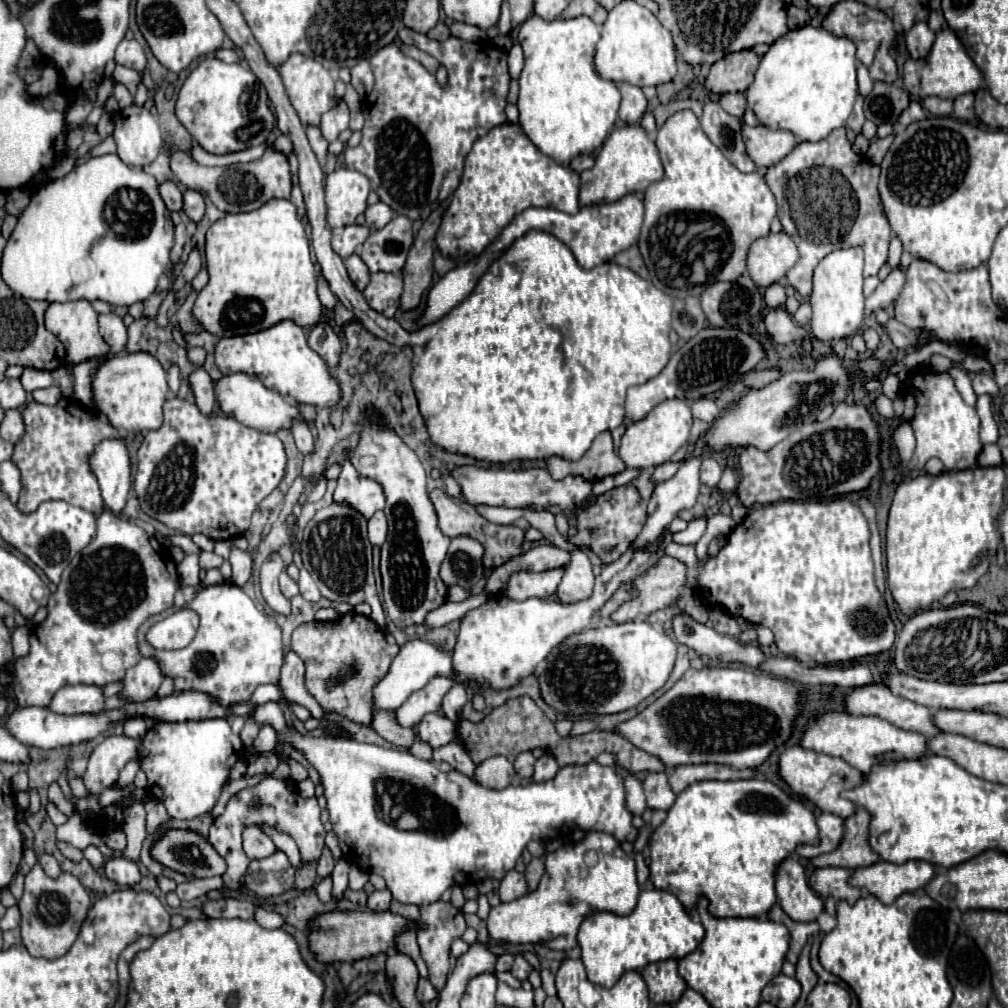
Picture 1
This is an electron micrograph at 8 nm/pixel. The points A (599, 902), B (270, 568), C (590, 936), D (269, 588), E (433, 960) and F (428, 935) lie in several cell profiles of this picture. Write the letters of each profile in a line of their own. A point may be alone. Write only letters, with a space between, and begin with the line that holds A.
A
B D
C
E F

